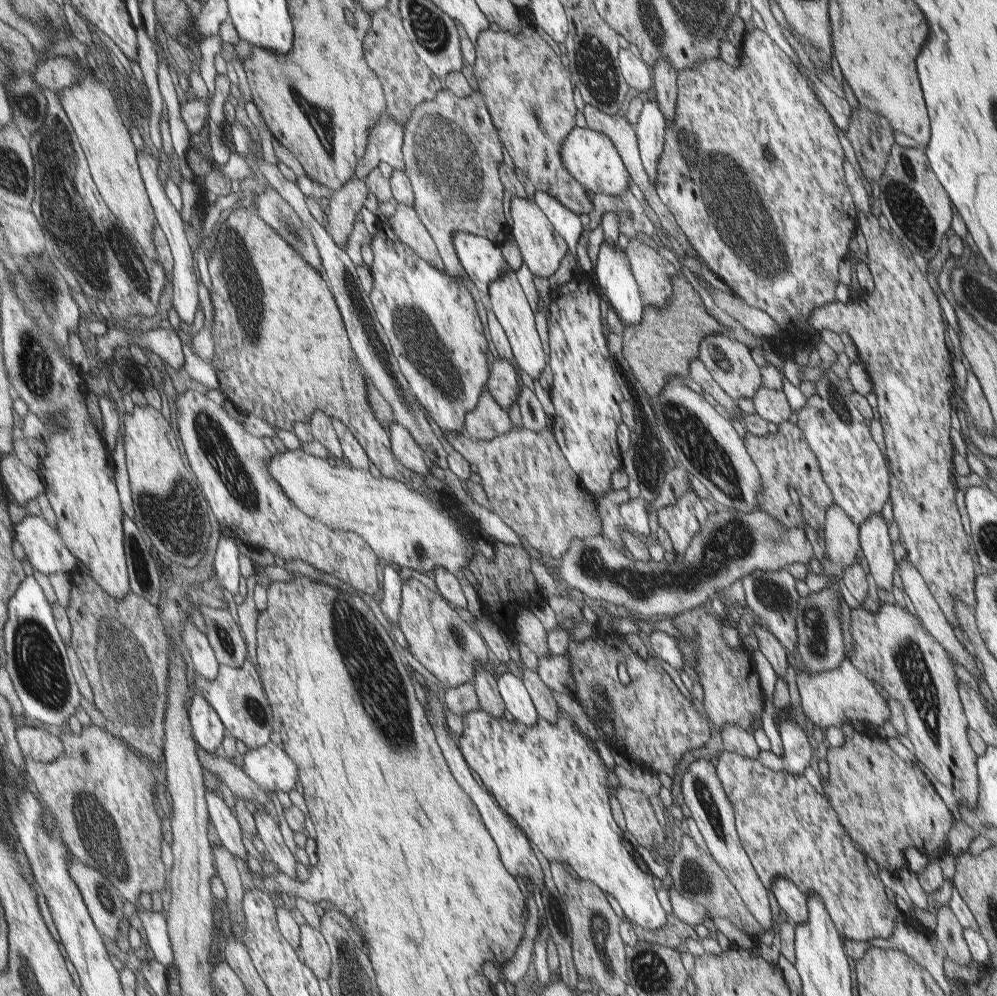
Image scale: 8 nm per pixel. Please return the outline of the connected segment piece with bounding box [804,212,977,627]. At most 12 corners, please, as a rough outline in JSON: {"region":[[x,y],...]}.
{"region":[[859,213],[873,290],[813,308],[877,399],[903,559],[974,609],[940,305]]}

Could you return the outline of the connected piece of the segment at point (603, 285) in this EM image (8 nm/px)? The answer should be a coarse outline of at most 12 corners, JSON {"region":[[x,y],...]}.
{"region":[[603,241],[591,275],[623,326],[644,306],[624,253]]}

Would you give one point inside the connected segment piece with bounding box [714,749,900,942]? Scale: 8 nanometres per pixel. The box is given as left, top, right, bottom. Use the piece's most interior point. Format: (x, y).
(788, 831)

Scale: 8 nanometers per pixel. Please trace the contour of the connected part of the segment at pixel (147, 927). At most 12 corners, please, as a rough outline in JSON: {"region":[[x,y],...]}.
{"region":[[135,911],[154,957],[167,969],[174,964],[168,916]]}

